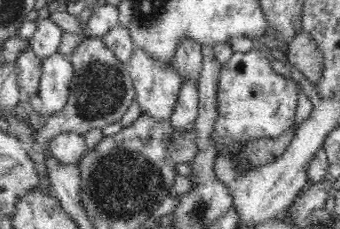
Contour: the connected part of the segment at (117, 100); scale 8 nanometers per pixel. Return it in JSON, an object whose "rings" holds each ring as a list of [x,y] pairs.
{"rings":[[[102,37],[84,39],[78,49],[69,57],[69,62],[73,65],[76,80],[70,86],[67,104],[61,112],[50,115],[47,122],[42,123],[36,134],[34,142],[28,155],[36,163],[37,174],[39,174],[39,186],[46,188],[51,186],[48,171],[45,167],[43,156],[49,140],[60,133],[74,132],[84,135],[92,128],[102,128],[103,126],[119,122],[128,108],[136,101],[136,91],[131,78],[131,70],[128,65],[122,64],[104,43]]]}

